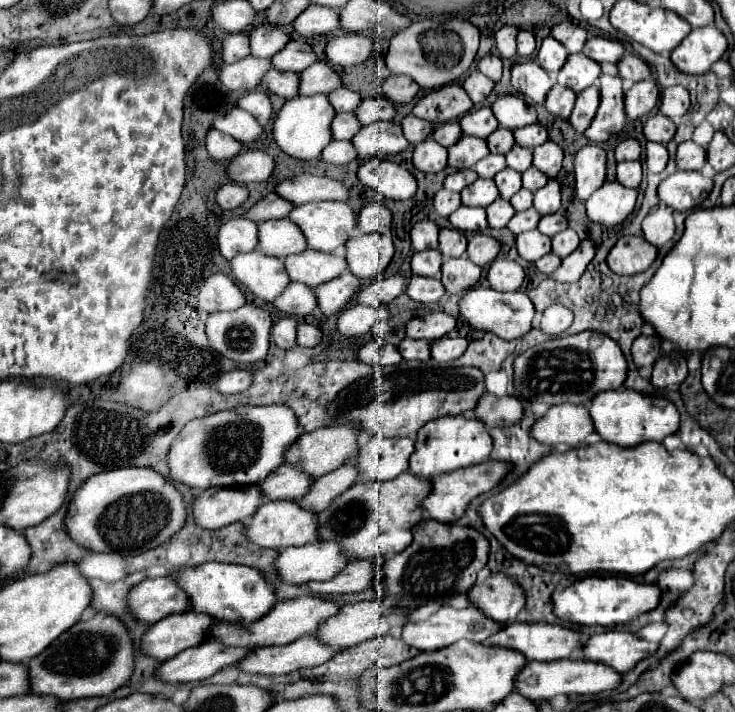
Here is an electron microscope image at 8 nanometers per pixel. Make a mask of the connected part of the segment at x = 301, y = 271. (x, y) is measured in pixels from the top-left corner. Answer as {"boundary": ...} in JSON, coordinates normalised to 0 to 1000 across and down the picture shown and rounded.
{"boundary":[[[416,350],[414,355],[395,358],[386,364],[386,369],[395,392],[416,397],[419,403],[430,403],[435,397],[457,392],[471,378],[471,364],[427,350]]]}

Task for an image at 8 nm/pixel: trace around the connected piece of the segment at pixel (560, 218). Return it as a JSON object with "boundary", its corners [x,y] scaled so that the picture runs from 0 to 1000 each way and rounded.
{"boundary":[[[756,296],[756,299],[748,299],[748,302],[740,302],[732,313],[732,322],[746,330],[746,333],[754,333],[756,327],[773,322],[773,308],[767,305],[765,296]]]}

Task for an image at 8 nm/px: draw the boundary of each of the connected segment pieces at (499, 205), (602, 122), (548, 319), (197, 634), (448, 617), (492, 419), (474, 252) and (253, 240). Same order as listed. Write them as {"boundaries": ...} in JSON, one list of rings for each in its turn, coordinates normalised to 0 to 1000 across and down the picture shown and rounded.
{"boundaries":[[[[675,279],[664,294],[664,313],[669,322],[686,322],[691,316],[691,310],[699,305],[699,291],[694,288],[694,282],[688,279]]],[[[816,105],[816,150],[814,159],[795,184],[795,190],[805,201],[819,201],[827,198],[830,190],[846,184],[852,173],[852,156],[849,156],[849,125],[846,125],[846,111],[833,108],[833,105]]],[[[754,426],[748,428],[740,440],[737,440],[737,448],[735,448],[735,462],[743,468],[743,471],[762,471],[767,468],[781,451],[781,440],[778,434],[773,434],[770,428],[762,428],[762,426]]],[[[253,858],[248,864],[229,864],[201,881],[193,895],[193,914],[215,928],[229,928],[250,912],[278,903],[288,878],[291,869],[280,861]]],[[[612,850],[599,853],[596,861],[590,861],[585,869],[580,872],[558,872],[550,878],[544,897],[550,897],[555,906],[571,912],[571,914],[593,914],[593,912],[604,912],[626,897],[639,897],[648,903],[659,903],[664,895],[669,895],[675,886],[680,886],[680,875],[661,867],[650,853],[634,853],[634,855],[618,855]]],[[[659,552],[653,569],[648,569],[648,586],[664,600],[688,600],[691,594],[705,594],[713,586],[713,569],[702,555],[672,555]]],[[[659,327],[642,330],[637,336],[637,364],[653,375],[667,372],[678,361],[680,347],[683,341],[667,330],[659,330]]],[[[335,305],[307,310],[297,324],[297,350],[307,364],[337,355],[351,347],[351,316]]]]}

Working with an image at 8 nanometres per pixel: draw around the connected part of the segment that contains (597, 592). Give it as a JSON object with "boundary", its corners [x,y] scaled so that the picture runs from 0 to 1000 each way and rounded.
{"boundary":[[[803,808],[770,824],[767,830],[756,830],[751,836],[754,861],[773,875],[786,878],[844,878],[871,867],[873,861],[890,858],[901,841],[901,827],[893,819],[865,819],[849,810],[814,810]]]}

